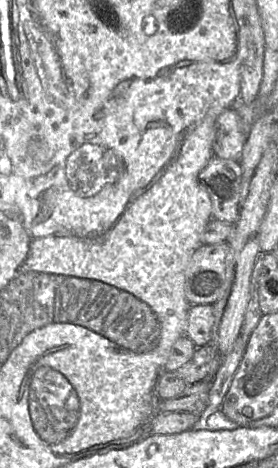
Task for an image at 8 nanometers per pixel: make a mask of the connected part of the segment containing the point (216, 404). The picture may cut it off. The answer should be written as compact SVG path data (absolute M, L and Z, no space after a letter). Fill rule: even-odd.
M241 331L232 350L222 359L220 367L211 380L208 404L202 413L202 417L207 417L213 412L220 410L225 395L244 356L247 342L248 339L245 339Z

